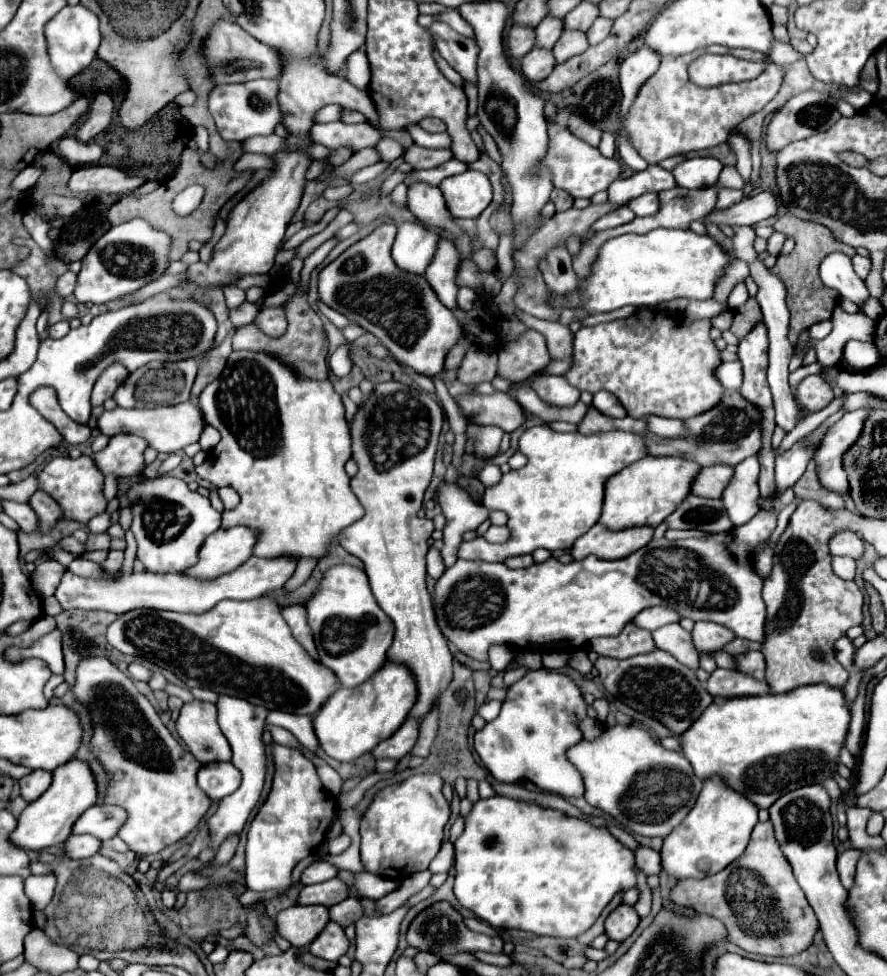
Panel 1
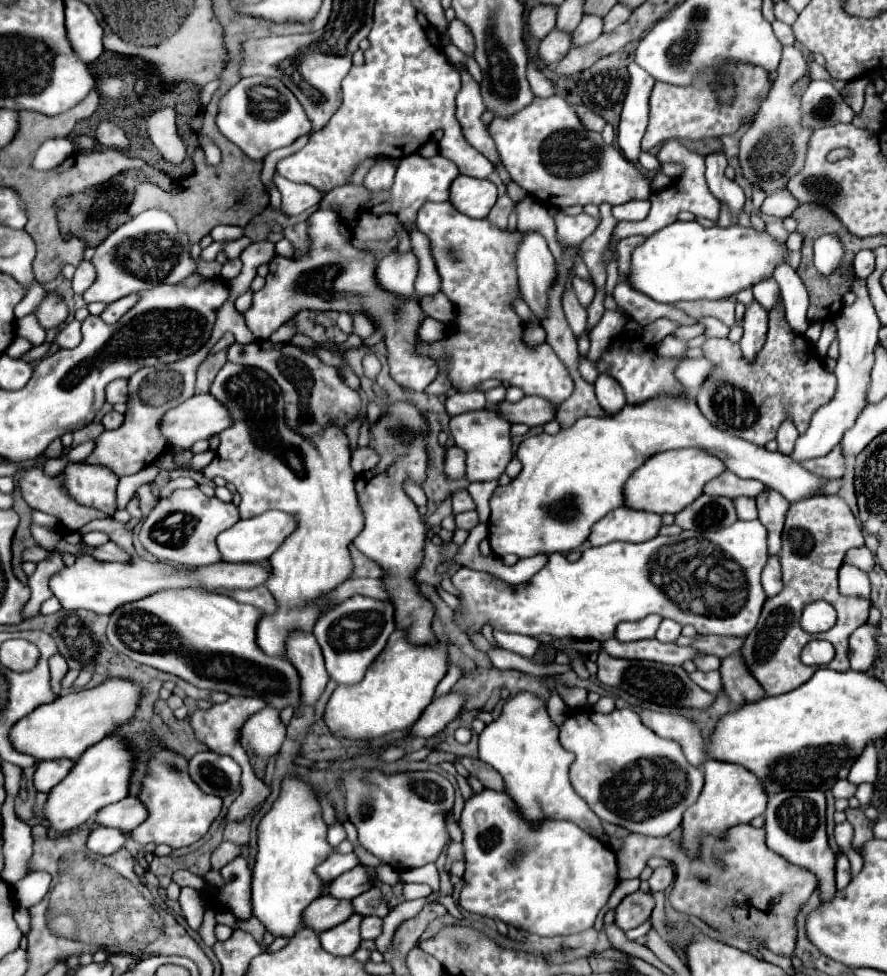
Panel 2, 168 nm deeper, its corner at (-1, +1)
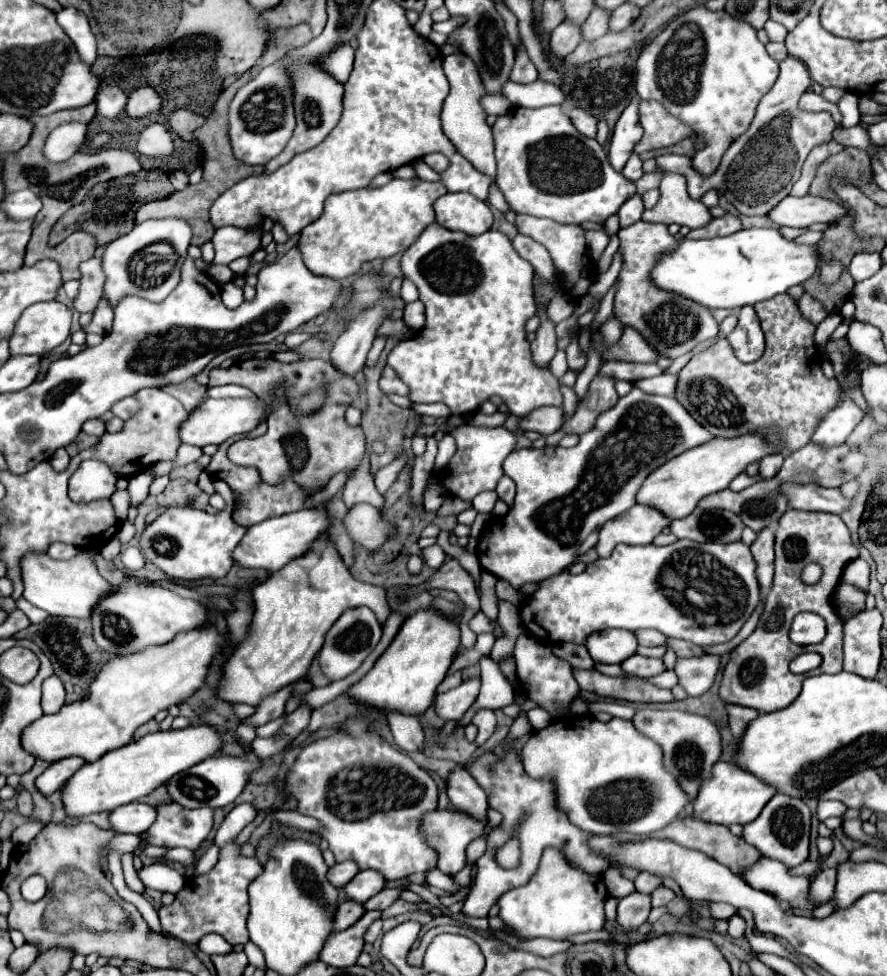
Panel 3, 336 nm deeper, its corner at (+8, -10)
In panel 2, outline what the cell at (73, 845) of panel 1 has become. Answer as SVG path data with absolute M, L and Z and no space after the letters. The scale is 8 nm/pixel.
M95 828L87 838L87 850L99 856L109 856L117 852L125 842L125 834L117 828Z

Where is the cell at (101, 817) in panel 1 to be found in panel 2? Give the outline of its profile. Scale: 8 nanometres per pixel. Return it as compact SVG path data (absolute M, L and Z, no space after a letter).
M127 796L115 804L109 804L101 808L95 816L95 822L99 826L109 828L121 828L121 832L129 834L133 828L137 828L147 818L145 806L139 802L139 798Z

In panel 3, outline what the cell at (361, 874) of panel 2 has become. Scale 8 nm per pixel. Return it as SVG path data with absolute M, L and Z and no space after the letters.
M360 871L346 887L344 887L344 891L346 891L346 895L348 895L348 899L354 899L354 901L358 901L358 903L364 903L364 901L368 901L372 895L376 895L376 893L380 893L382 889L384 889L384 883L386 883L386 879L384 879L384 875L380 875L380 871Z

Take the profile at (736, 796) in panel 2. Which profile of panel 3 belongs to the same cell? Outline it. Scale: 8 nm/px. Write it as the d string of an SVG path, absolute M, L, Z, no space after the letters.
M718 761L712 769L712 777L702 783L700 793L694 799L694 817L700 817L702 821L708 823L720 823L720 825L730 825L730 823L744 825L754 821L764 809L764 805L776 793L778 793L776 787L768 787L768 783L752 777L752 773L744 771L740 765Z

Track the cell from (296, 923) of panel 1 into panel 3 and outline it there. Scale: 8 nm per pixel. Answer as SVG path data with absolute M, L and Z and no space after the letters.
M352 899L340 903L338 911L336 911L336 921L334 921L334 931L344 931L350 925L354 925L362 915L364 915L364 905L356 903Z

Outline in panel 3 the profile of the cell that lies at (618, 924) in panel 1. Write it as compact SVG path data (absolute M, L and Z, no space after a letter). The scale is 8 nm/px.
M630 893L618 903L618 923L626 931L636 931L650 915L650 895L646 893Z

